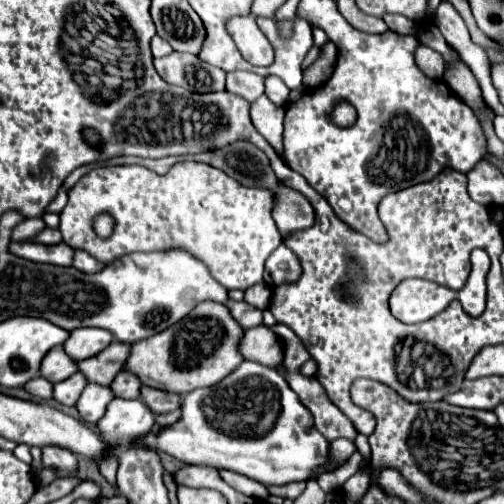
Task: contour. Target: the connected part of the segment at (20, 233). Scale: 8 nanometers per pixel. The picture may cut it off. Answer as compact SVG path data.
M26 219L22 223L18 223L14 229L12 229L12 241L22 241L22 239L28 239L32 235L36 235L38 231L42 231L46 227L46 223L42 219Z

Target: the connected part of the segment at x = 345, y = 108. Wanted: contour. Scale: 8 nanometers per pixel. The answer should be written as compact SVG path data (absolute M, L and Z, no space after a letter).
M340 101L336 103L336 107L330 113L332 123L336 123L338 127L350 127L356 123L356 109L348 103L348 101Z

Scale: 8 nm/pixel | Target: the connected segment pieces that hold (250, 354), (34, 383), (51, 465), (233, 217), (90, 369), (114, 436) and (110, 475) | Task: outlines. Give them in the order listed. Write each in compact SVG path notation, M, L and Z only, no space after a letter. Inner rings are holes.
M266 325L246 329L244 337L240 339L238 351L244 359L258 361L268 367L282 363L282 343Z
M36 377L32 381L28 381L24 385L24 389L34 395L34 397L40 397L40 399L50 399L52 397L52 383L46 381L44 377Z
M44 447L42 449L42 463L48 469L64 471L64 473L76 473L78 461L70 451L64 451L60 447Z
M180 162L166 175L138 165L98 167L84 175L70 193L74 201L68 197L68 205L60 215L64 243L74 249L88 245L88 253L106 265L134 251L152 253L182 249L200 259L220 285L244 291L260 283L264 261L282 243L282 235L276 233L276 223L270 213L270 191L248 189L206 163ZM106 199L110 199L110 207L104 205ZM102 213L114 219L114 231L108 239L100 239L93 230L94 219ZM226 221L232 225L226 227Z
M114 341L100 355L80 361L78 369L88 379L88 383L100 383L102 387L108 387L112 379L122 371L128 355L130 355L130 345Z
M114 399L104 417L98 421L98 429L104 441L122 449L134 447L138 439L150 433L154 425L154 413L140 399Z
M108 457L108 461L102 461L102 465L100 465L100 471L102 471L102 475L106 477L106 481L112 485L112 487L117 487L116 484L116 473L118 469L118 457Z

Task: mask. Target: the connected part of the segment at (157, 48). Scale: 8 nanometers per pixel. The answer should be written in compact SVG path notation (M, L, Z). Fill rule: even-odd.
M156 34L151 40L151 51L154 58L160 58L170 54L173 49L166 40Z

